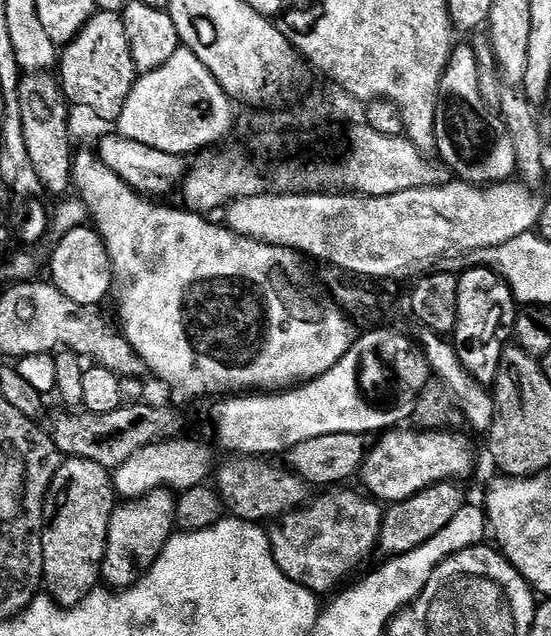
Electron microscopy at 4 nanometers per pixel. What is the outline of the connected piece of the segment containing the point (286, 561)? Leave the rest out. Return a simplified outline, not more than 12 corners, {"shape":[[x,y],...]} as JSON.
{"shape":[[344,491],[295,511],[271,547],[287,578],[329,591],[378,542],[384,509]]}

